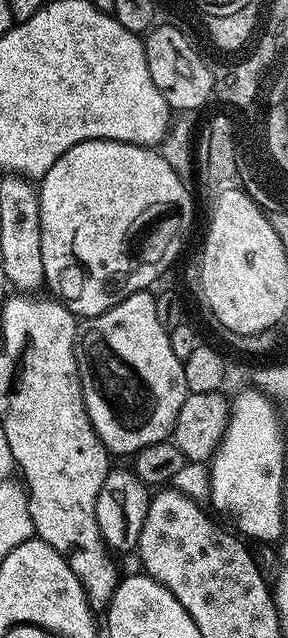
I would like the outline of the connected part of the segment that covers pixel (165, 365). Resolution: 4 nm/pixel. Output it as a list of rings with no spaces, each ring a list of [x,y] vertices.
[[[150,290],[134,291],[105,313],[83,319],[75,333],[75,356],[87,416],[95,435],[112,456],[134,456],[136,451],[145,449],[145,445],[153,445],[174,432],[177,413],[189,392],[183,360],[173,353],[171,336],[157,318],[155,295]]]

